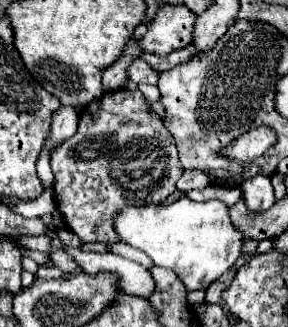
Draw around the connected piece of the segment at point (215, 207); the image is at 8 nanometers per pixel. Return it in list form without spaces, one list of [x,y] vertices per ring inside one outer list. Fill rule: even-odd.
[[[178,198],[166,206],[128,206],[116,214],[114,228],[122,242],[146,252],[156,266],[176,272],[188,290],[204,290],[220,278],[240,258],[244,242],[244,236],[230,222],[228,206],[218,200],[192,202]]]

